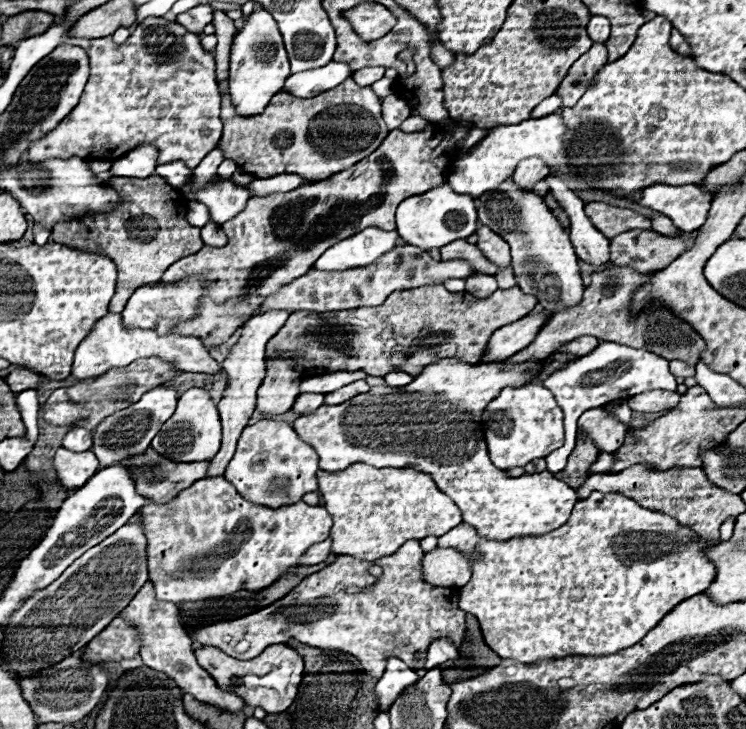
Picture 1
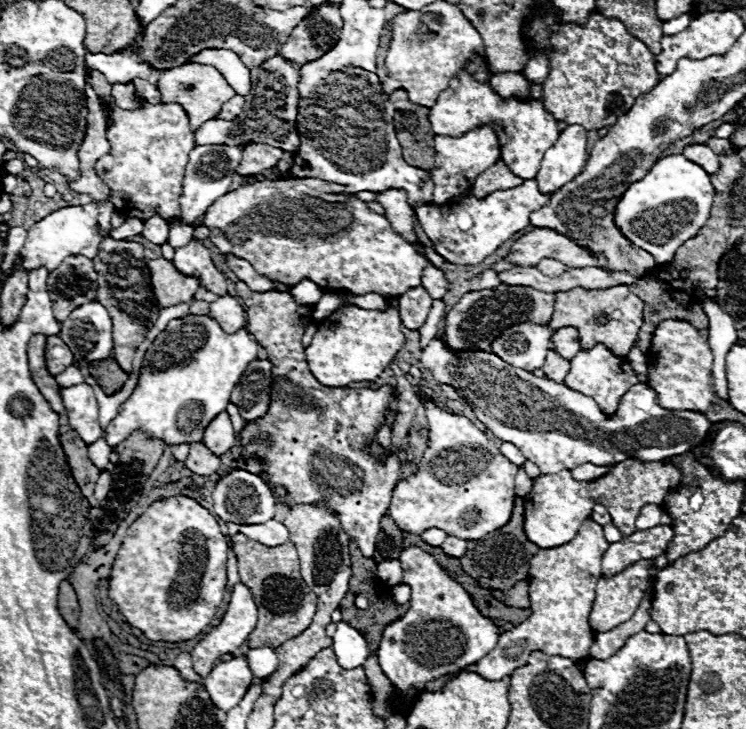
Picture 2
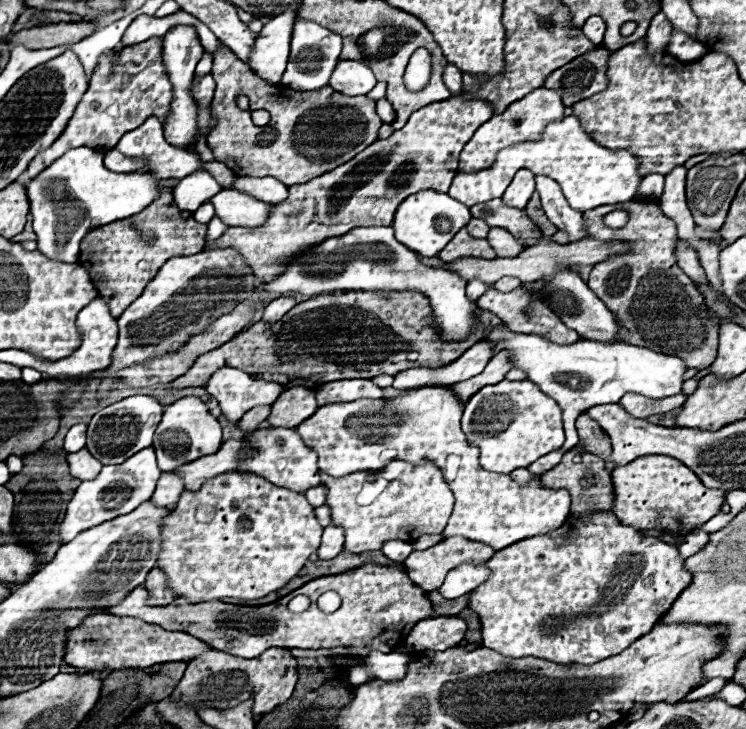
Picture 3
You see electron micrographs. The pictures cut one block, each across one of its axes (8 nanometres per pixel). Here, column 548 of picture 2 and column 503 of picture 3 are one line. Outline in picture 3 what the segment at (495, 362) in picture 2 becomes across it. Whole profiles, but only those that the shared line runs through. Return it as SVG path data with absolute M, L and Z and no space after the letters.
M502 380L476 392L476 396L466 402L462 430L468 440L480 448L480 464L498 474L526 468L564 444L560 406L530 380Z

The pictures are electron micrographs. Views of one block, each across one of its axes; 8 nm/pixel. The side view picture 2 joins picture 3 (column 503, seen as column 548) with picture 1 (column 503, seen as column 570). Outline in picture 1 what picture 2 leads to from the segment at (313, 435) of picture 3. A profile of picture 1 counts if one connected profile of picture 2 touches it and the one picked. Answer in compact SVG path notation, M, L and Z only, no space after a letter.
M444 358L428 364L408 386L390 388L374 386L368 394L358 394L344 404L322 404L316 412L304 414L294 420L298 436L314 448L318 464L326 472L338 472L348 464L364 462L376 468L416 468L434 476L440 492L450 496L454 504L464 512L464 522L472 524L488 540L508 540L512 536L546 534L564 524L576 504L576 492L562 480L556 480L550 472L508 478L500 468L490 462L486 438L482 432L482 414L486 406L504 388L520 388L530 384L538 376L538 364L542 360L524 360L520 364L506 364L506 360L486 364L466 364L456 358Z

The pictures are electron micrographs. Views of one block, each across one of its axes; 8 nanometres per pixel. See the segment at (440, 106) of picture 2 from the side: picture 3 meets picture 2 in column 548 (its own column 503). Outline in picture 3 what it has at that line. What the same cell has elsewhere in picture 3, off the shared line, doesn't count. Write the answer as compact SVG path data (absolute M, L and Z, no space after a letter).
M536 88L534 92L526 94L522 100L510 104L506 112L492 116L488 122L484 122L476 130L476 134L472 136L472 140L464 146L464 150L460 154L458 170L460 172L484 170L494 162L498 150L512 146L512 144L518 144L518 142L524 142L524 140L538 140L542 130L548 126L548 122L562 120L562 118L564 118L564 104L560 102L558 94L554 90L548 90L548 88Z

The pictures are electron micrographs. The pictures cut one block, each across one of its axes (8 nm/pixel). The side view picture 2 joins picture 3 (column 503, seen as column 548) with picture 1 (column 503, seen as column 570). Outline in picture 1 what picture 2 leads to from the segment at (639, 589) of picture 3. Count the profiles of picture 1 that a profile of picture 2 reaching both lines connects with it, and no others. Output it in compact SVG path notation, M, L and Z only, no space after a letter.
M592 492L586 500L578 500L568 522L556 528L556 532L548 532L546 536L516 536L512 540L488 540L476 532L470 524L458 524L452 528L452 532L446 532L444 536L438 538L440 548L454 548L466 556L476 554L476 560L472 562L472 578L470 582L460 588L460 608L468 614L474 614L480 622L484 642L504 660L516 660L516 662L532 662L532 660L546 660L546 658L564 658L572 654L582 654L582 656L600 656L600 654L612 654L622 648L628 648L642 640L676 604L706 592L706 588L716 580L718 568L714 566L712 560L704 554L706 548L714 546L716 540L706 540L698 536L692 528L680 524L676 518L652 512L648 508L642 508L634 500L620 496L620 494L602 494L602 492Z

